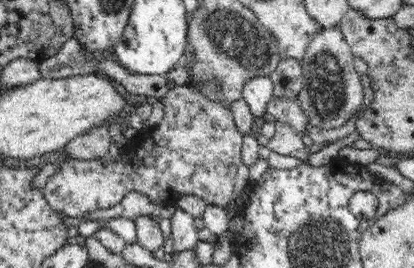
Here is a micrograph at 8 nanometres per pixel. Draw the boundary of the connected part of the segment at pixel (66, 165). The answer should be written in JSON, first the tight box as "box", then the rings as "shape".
{"box":[43,84,243,217],"shape":[[[193,84],[176,85],[162,98],[165,114],[162,120],[149,130],[142,130],[137,138],[130,139],[120,150],[119,158],[112,161],[109,156],[94,160],[64,159],[43,188],[44,198],[54,211],[66,216],[81,217],[97,210],[116,206],[128,192],[147,196],[153,204],[175,206],[184,195],[203,198],[208,205],[226,207],[232,198],[236,171],[243,164],[241,150],[243,138],[236,127],[231,109],[225,108],[202,94]]]}

